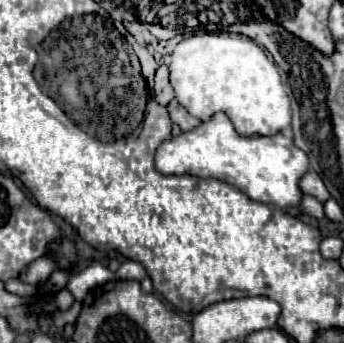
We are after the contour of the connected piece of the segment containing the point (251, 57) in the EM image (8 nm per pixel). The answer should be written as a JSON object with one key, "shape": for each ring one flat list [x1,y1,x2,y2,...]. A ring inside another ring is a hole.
{"shape":[[198,34,182,40,170,54,170,82,176,100,194,118,204,122,214,112,224,112,240,136,272,136,292,122,290,98,276,64,242,34]]}

